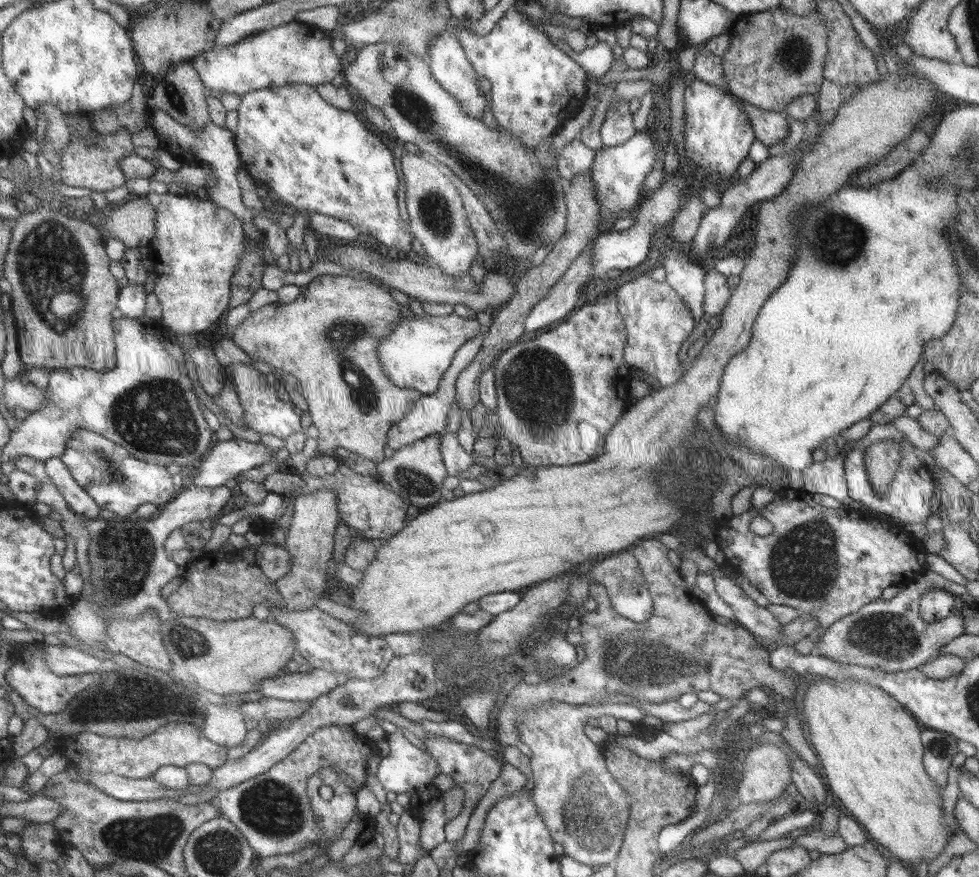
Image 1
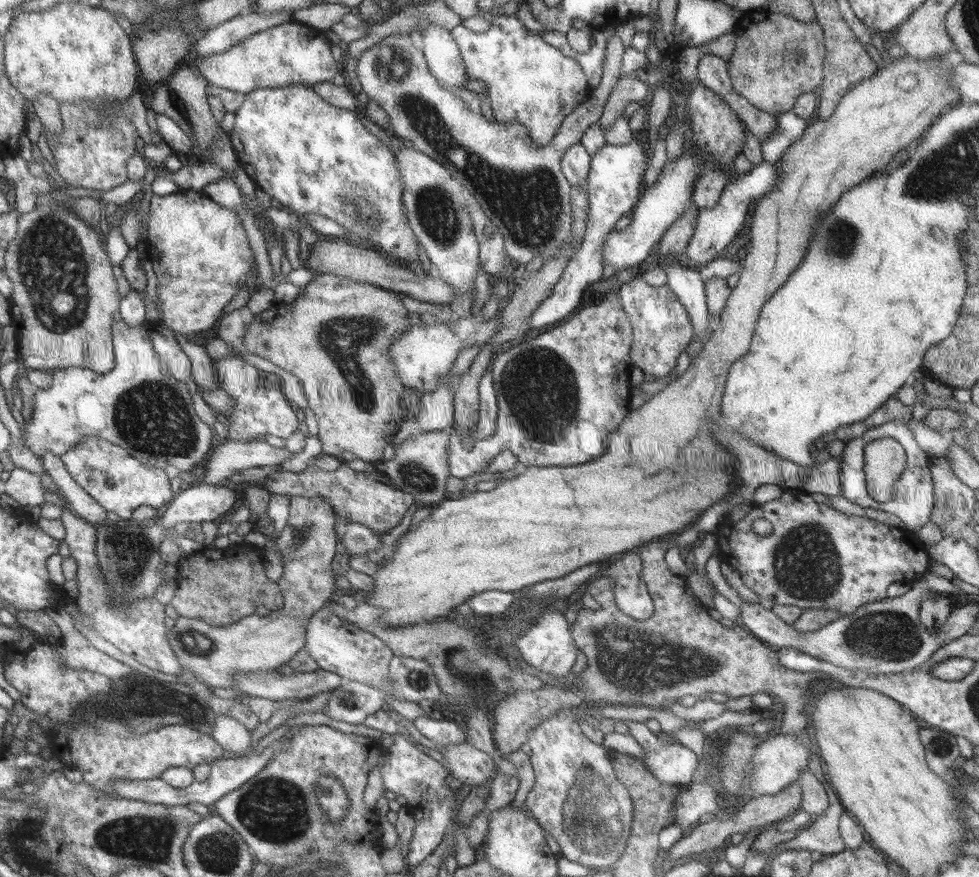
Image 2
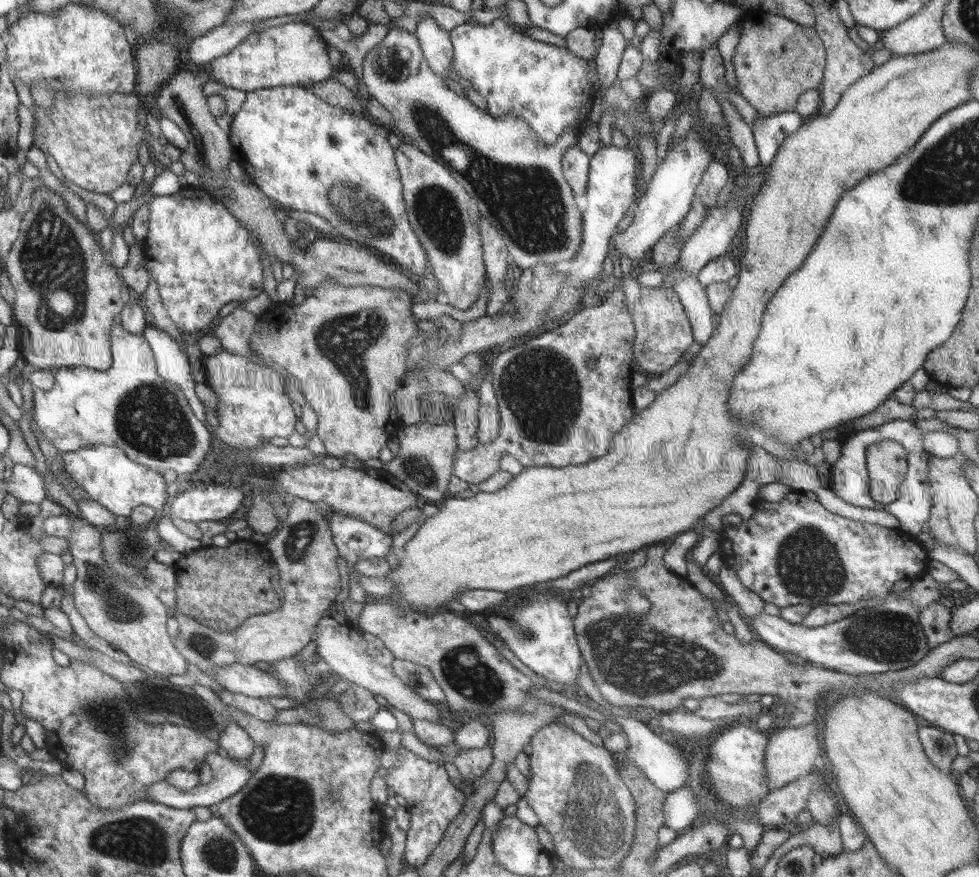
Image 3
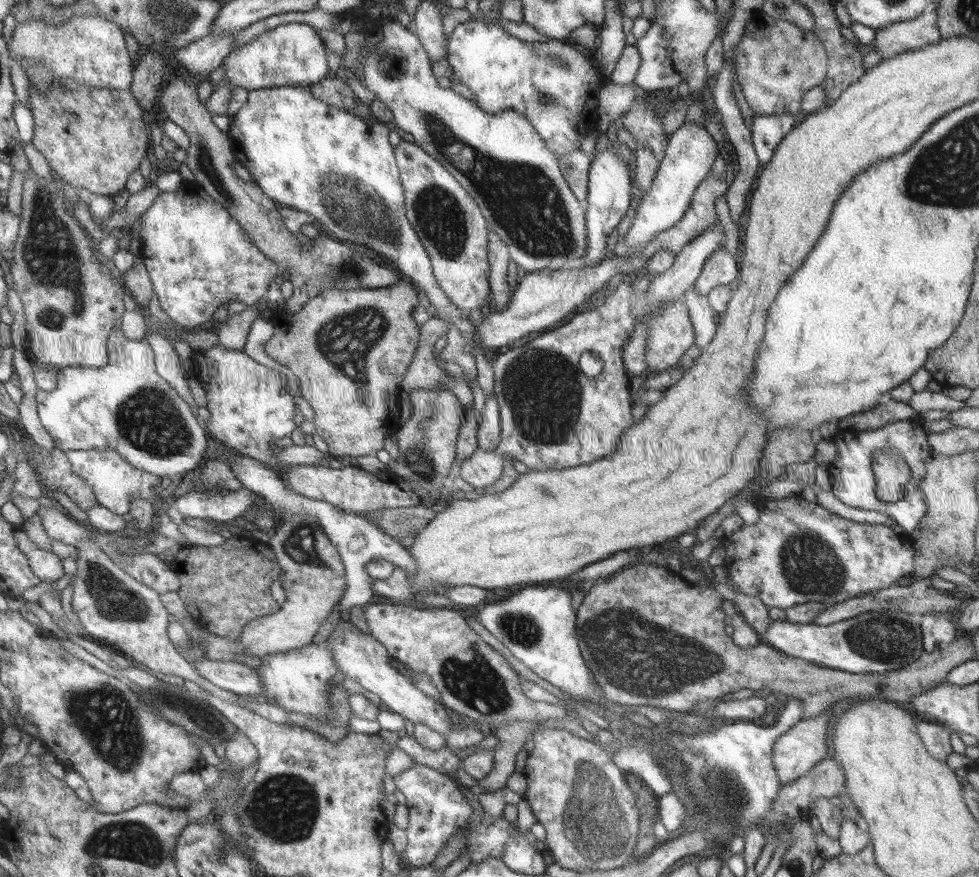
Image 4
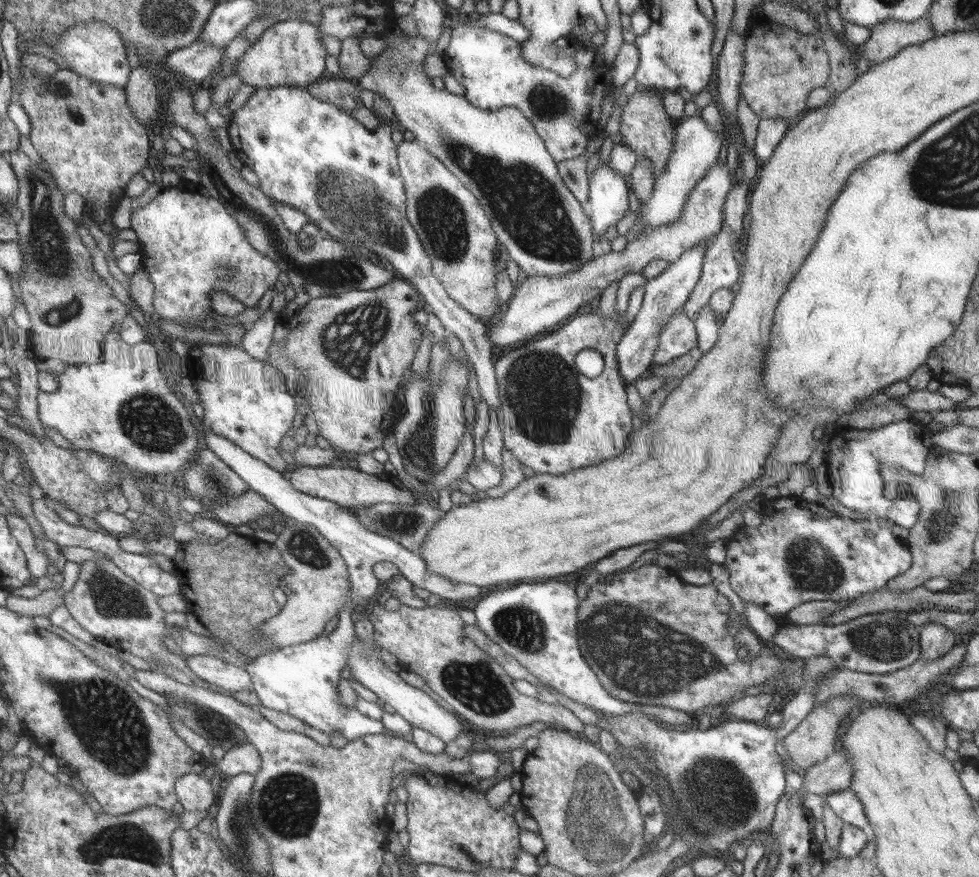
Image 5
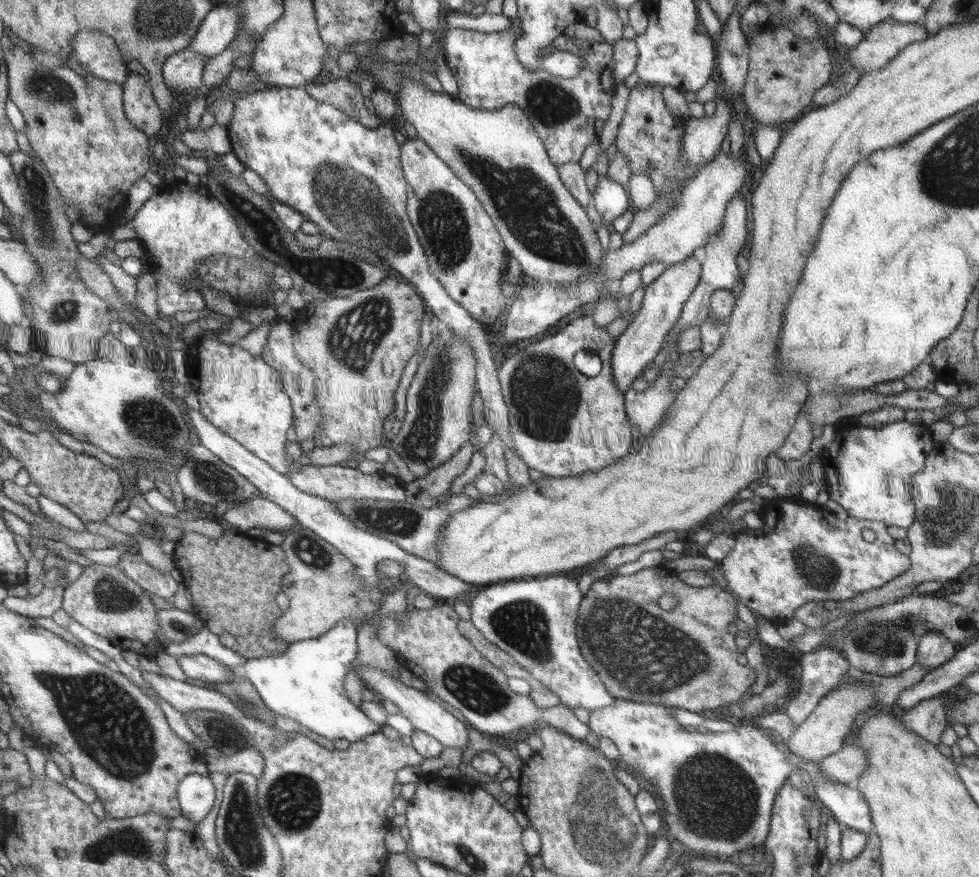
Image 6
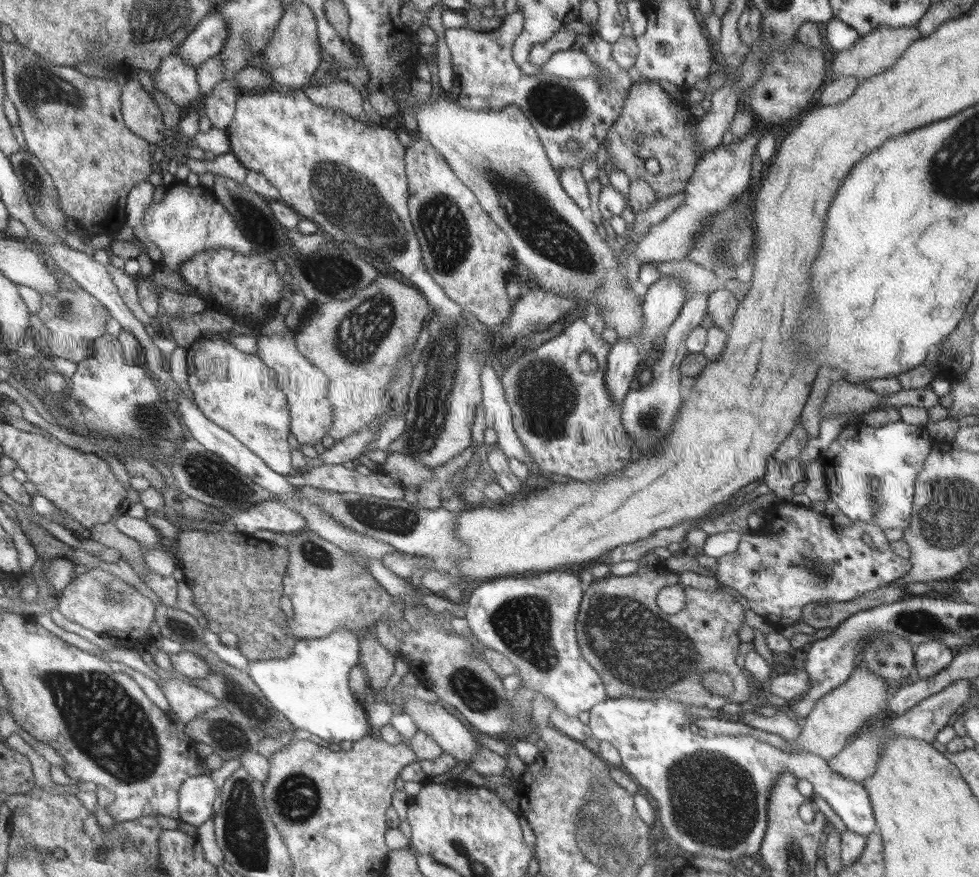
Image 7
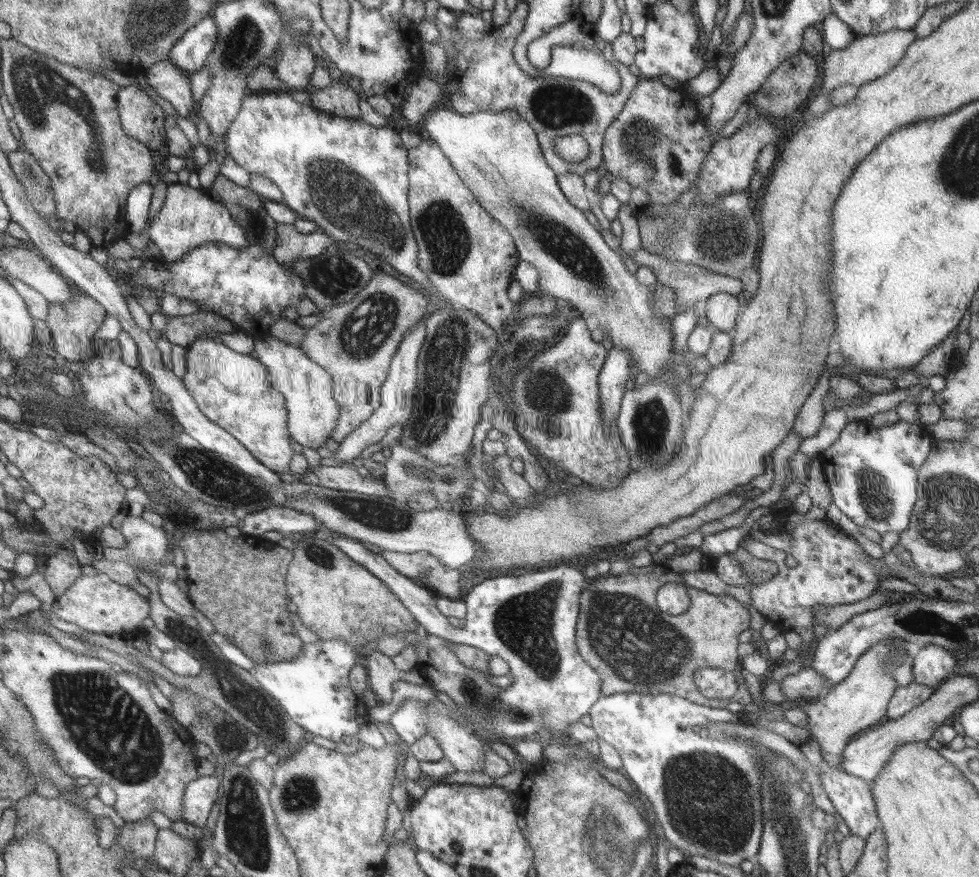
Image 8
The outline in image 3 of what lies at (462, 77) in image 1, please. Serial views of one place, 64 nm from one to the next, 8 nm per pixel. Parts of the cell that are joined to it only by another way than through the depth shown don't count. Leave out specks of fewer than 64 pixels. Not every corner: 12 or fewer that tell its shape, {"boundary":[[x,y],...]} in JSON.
{"boundary":[[432,18],[414,25],[433,71],[444,80],[453,68],[450,33]]}

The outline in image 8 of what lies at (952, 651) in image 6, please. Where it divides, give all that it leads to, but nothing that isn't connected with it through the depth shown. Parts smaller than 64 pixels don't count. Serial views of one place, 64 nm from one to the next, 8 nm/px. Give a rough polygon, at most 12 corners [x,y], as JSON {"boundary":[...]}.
{"boundary":[[930,645],[914,654],[913,682],[937,686],[958,655]]}

